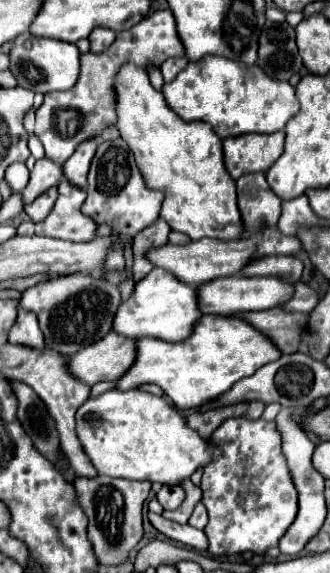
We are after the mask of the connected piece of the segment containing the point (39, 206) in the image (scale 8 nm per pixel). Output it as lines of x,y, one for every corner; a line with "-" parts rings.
52,187
52,189
48,189
44,195
40,195
32,205
24,207
24,211
30,215
30,219
32,219
34,223
38,223
38,221
42,221
42,219
52,211
56,199
58,199
58,187

